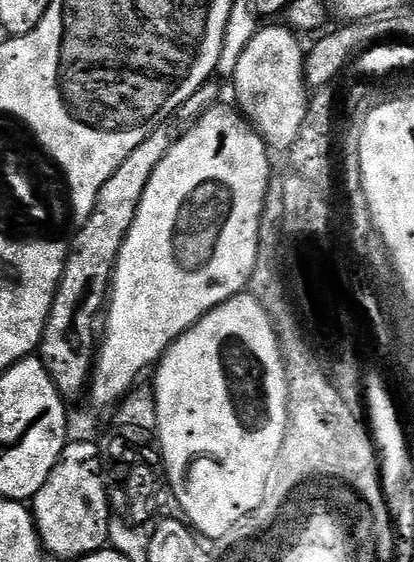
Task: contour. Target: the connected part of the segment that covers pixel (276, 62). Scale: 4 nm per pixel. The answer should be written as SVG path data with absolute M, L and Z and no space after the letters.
M281 26L282 28L262 28L246 45L242 48L242 53L238 56L238 61L234 64L234 96L238 99L236 108L239 113L252 125L255 132L262 137L262 141L266 143L267 149L271 153L277 152L289 153L293 149L296 138L300 134L300 126L304 126L304 118L306 117L306 109L308 107L308 85L306 83L306 52L302 44L297 40L299 37L295 35L289 27Z

